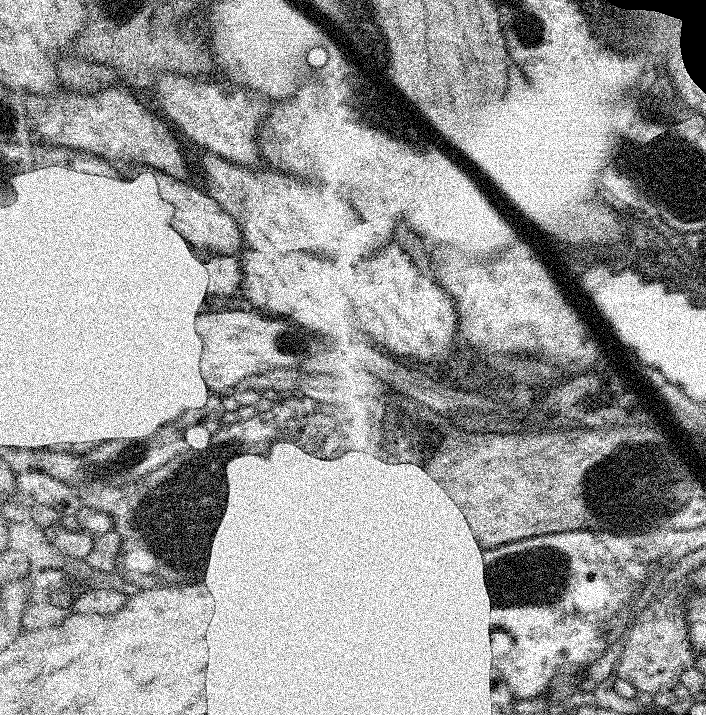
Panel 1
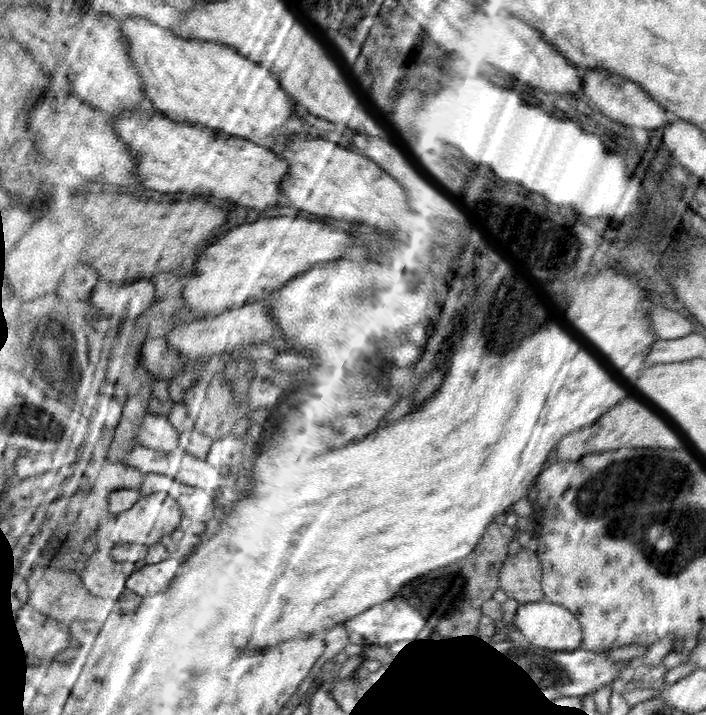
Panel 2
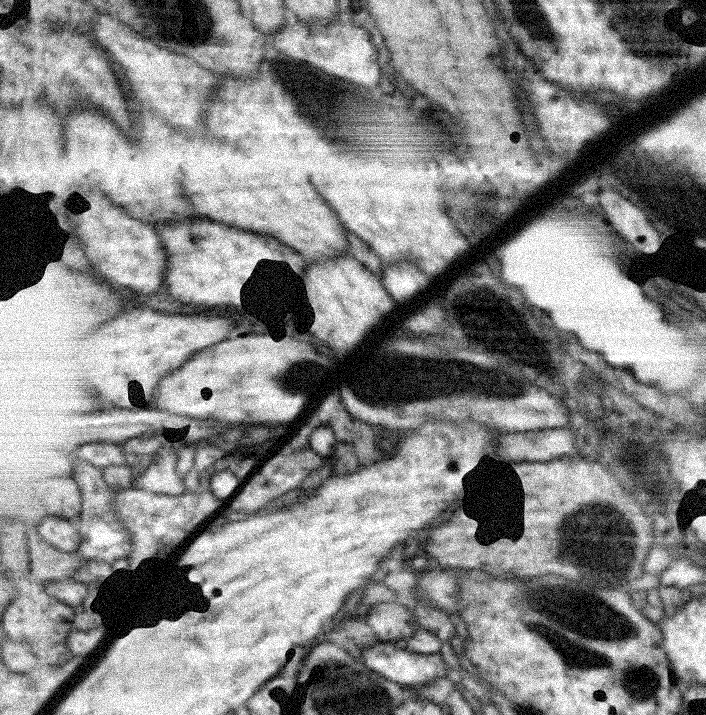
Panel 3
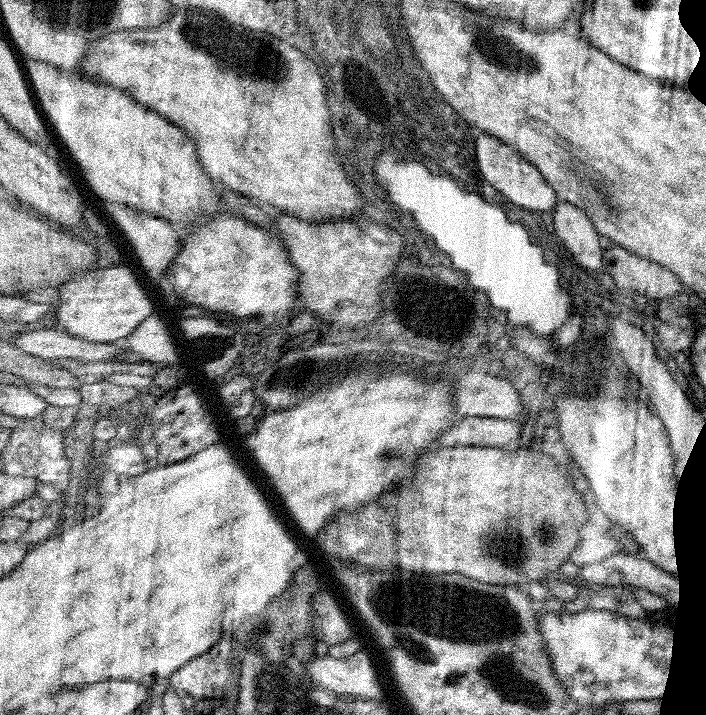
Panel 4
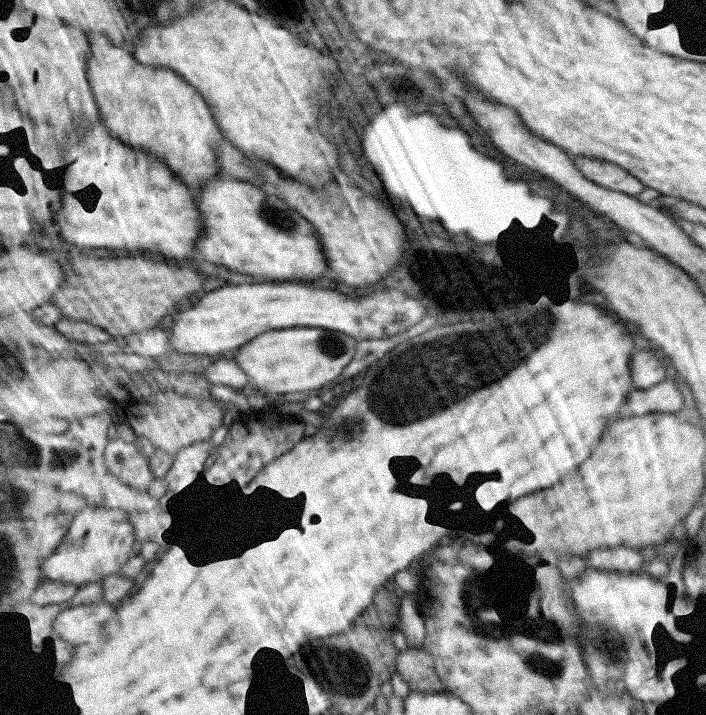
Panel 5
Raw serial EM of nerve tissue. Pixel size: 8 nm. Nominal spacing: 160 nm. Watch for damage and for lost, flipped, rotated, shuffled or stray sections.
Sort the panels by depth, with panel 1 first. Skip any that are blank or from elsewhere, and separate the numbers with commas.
1, 3, 4, 2, 5

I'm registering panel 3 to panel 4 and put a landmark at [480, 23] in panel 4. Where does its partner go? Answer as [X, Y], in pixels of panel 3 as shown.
[565, 64]

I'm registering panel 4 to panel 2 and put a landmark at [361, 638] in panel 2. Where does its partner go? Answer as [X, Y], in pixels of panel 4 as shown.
[183, 685]

